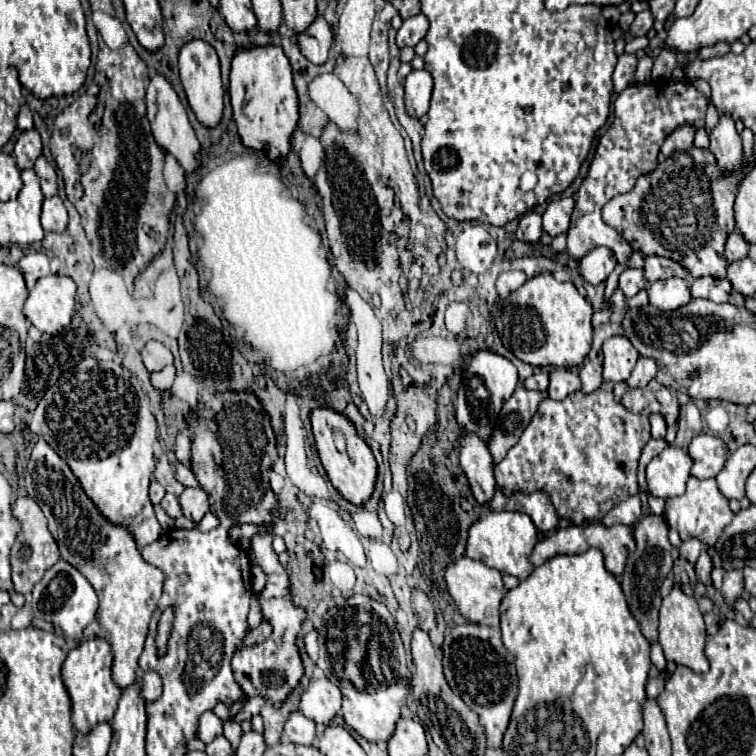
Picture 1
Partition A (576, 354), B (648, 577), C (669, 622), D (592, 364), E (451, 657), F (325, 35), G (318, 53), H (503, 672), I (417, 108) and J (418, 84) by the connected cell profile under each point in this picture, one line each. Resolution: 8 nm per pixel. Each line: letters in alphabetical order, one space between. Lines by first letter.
A
B
C
D
E H
F G
I J

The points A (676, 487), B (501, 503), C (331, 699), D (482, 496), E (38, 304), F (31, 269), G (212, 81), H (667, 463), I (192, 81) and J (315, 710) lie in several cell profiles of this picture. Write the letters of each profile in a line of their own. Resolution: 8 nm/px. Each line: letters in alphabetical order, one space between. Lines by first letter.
A H
B
C J
D
E
F
G I

